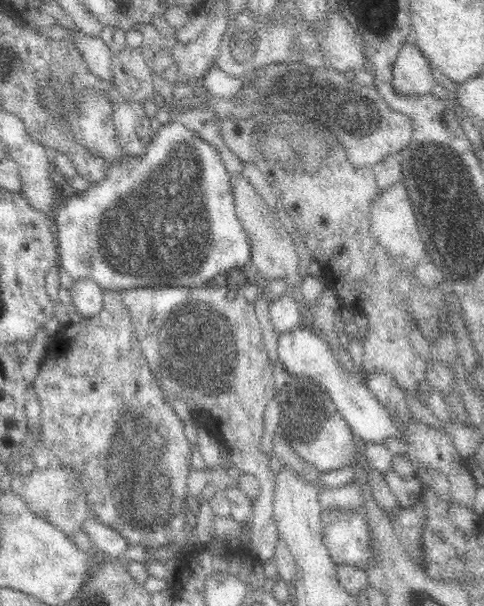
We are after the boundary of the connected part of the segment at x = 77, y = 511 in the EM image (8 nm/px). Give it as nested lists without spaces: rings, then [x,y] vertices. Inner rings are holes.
[[[54,464],[47,471],[35,468],[31,475],[23,478],[23,481],[24,487],[19,495],[34,515],[45,517],[46,521],[69,537],[83,529],[83,521],[89,518],[91,513],[87,508],[83,486],[75,473]]]

